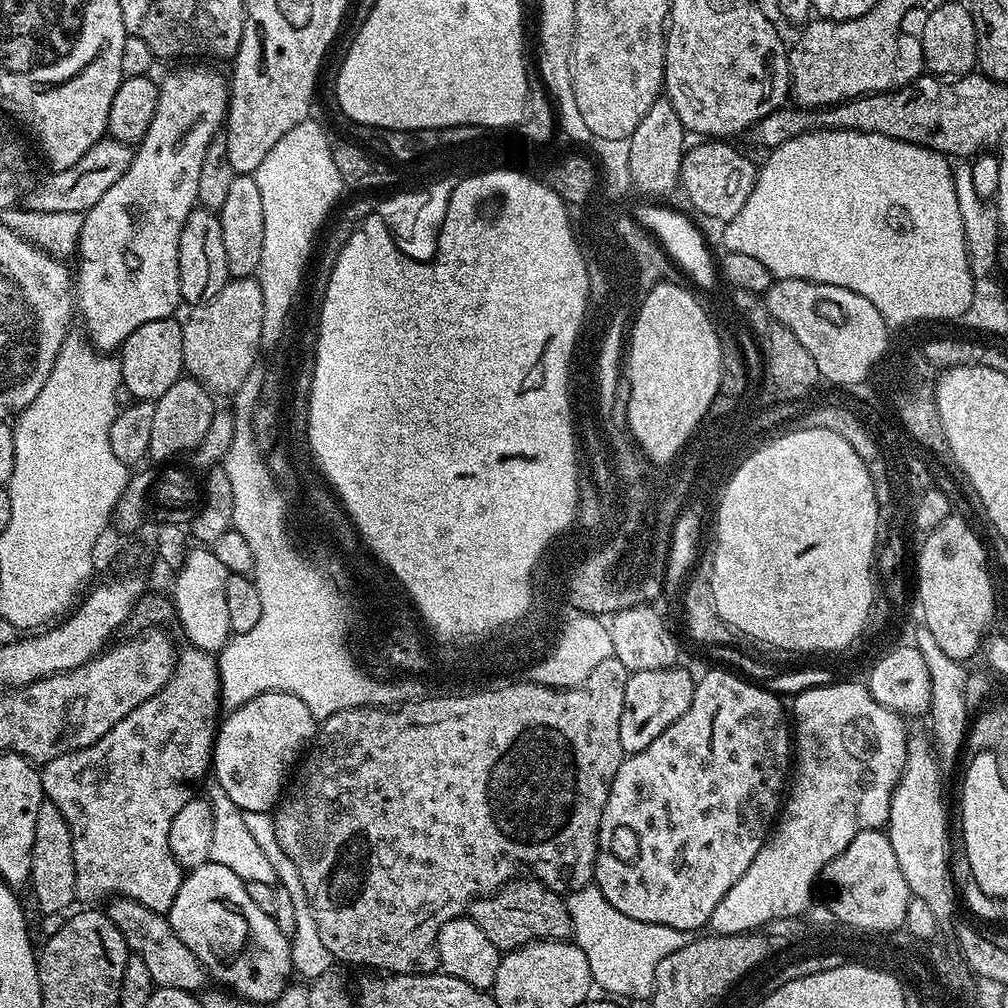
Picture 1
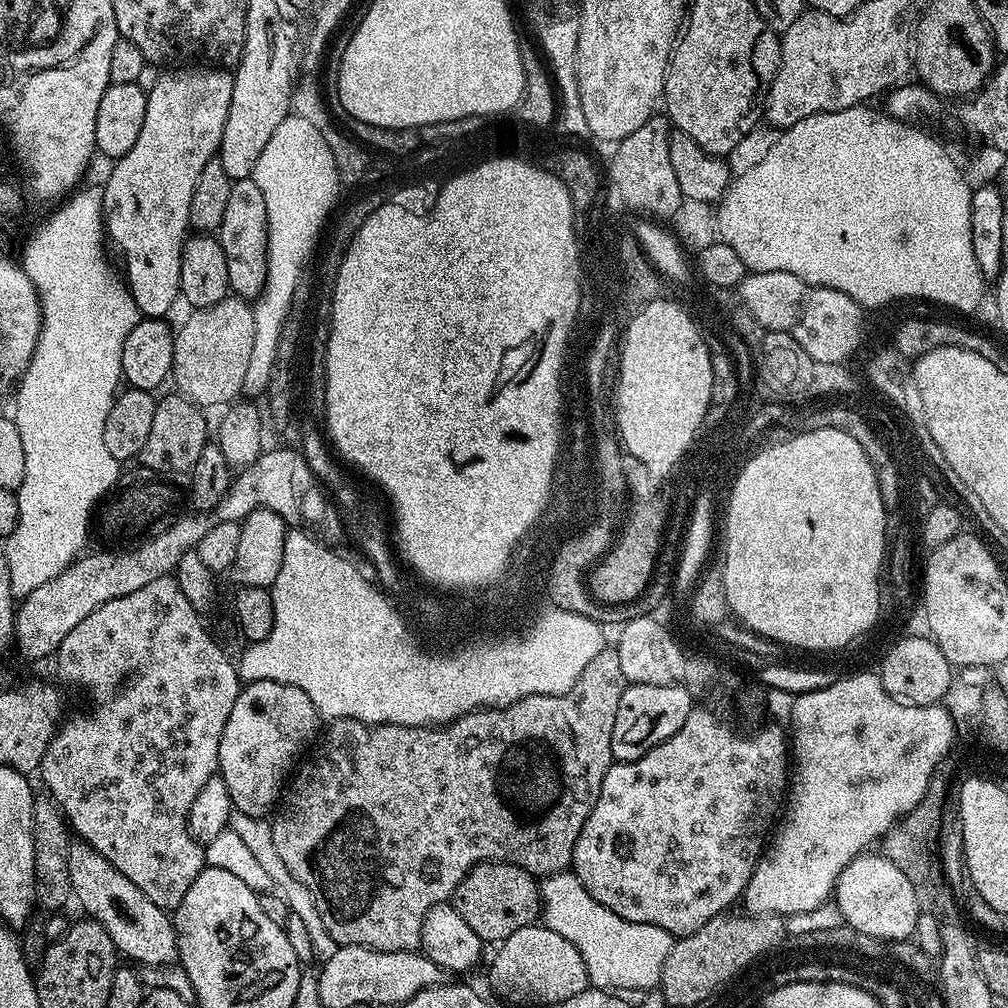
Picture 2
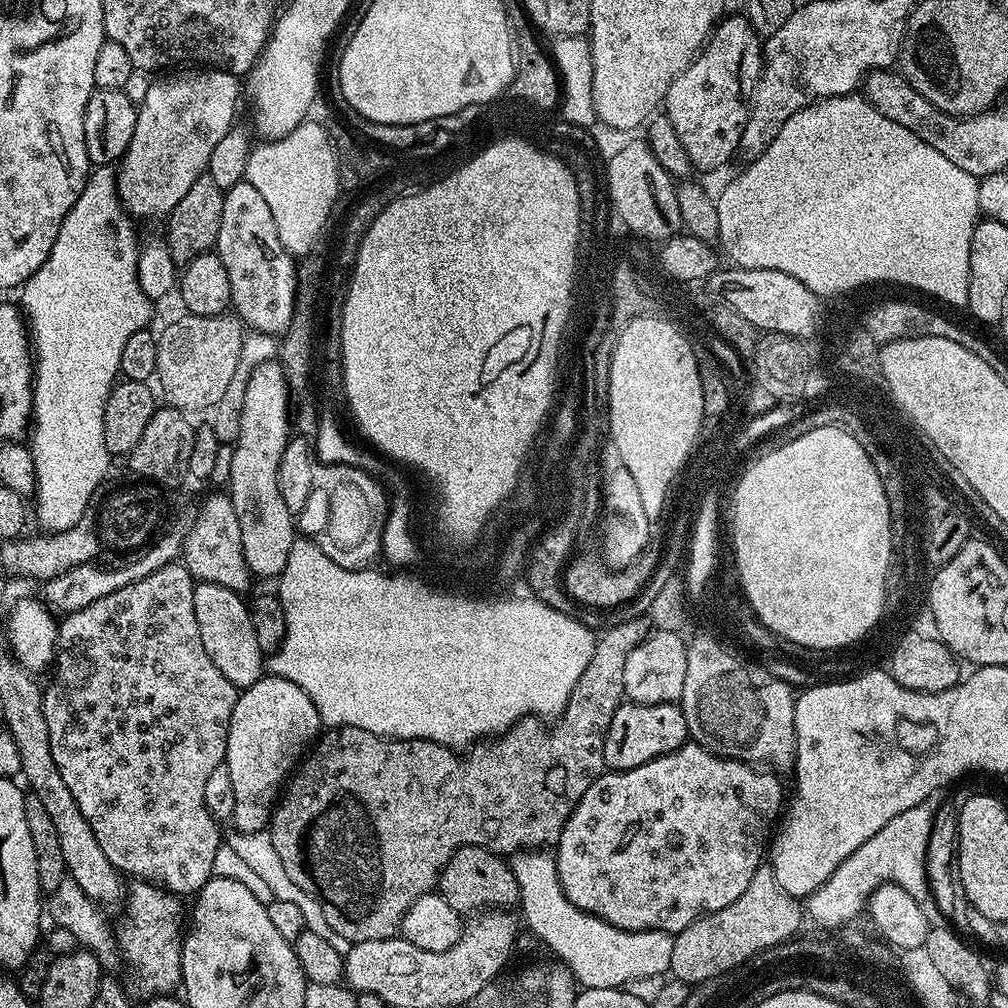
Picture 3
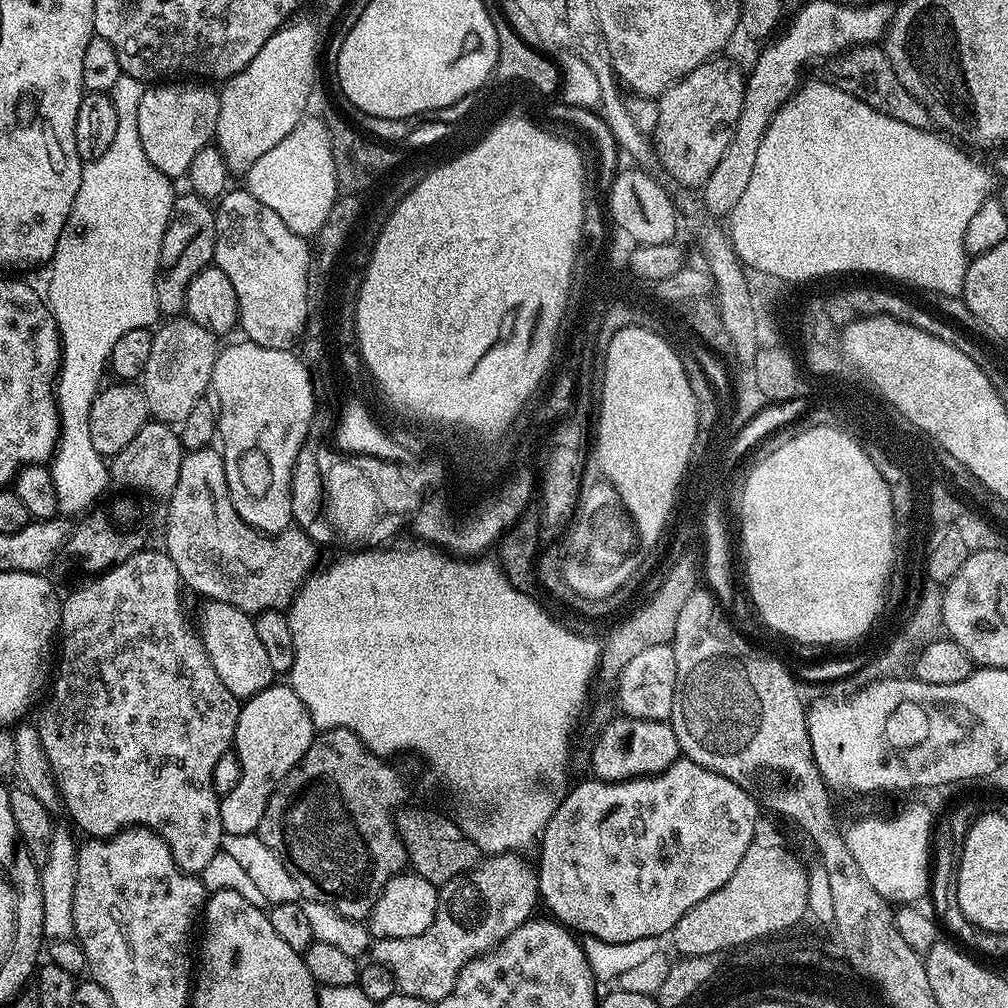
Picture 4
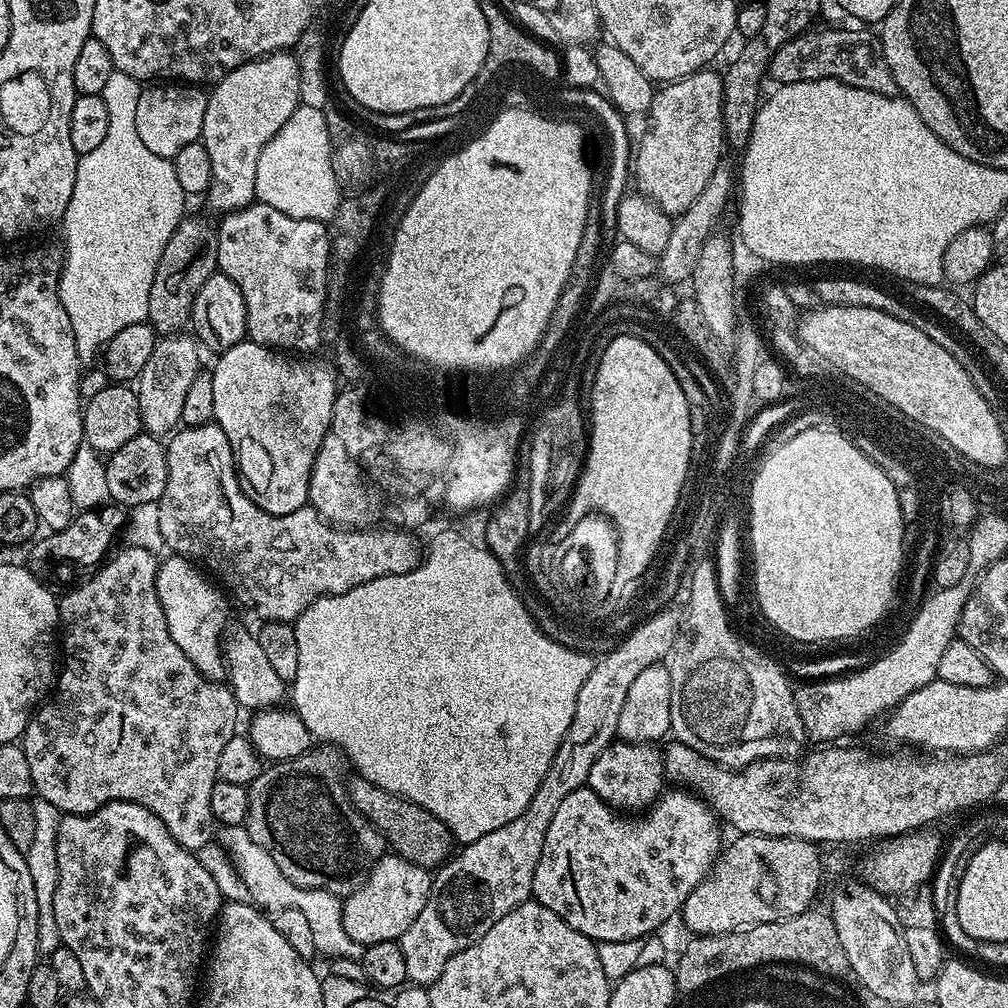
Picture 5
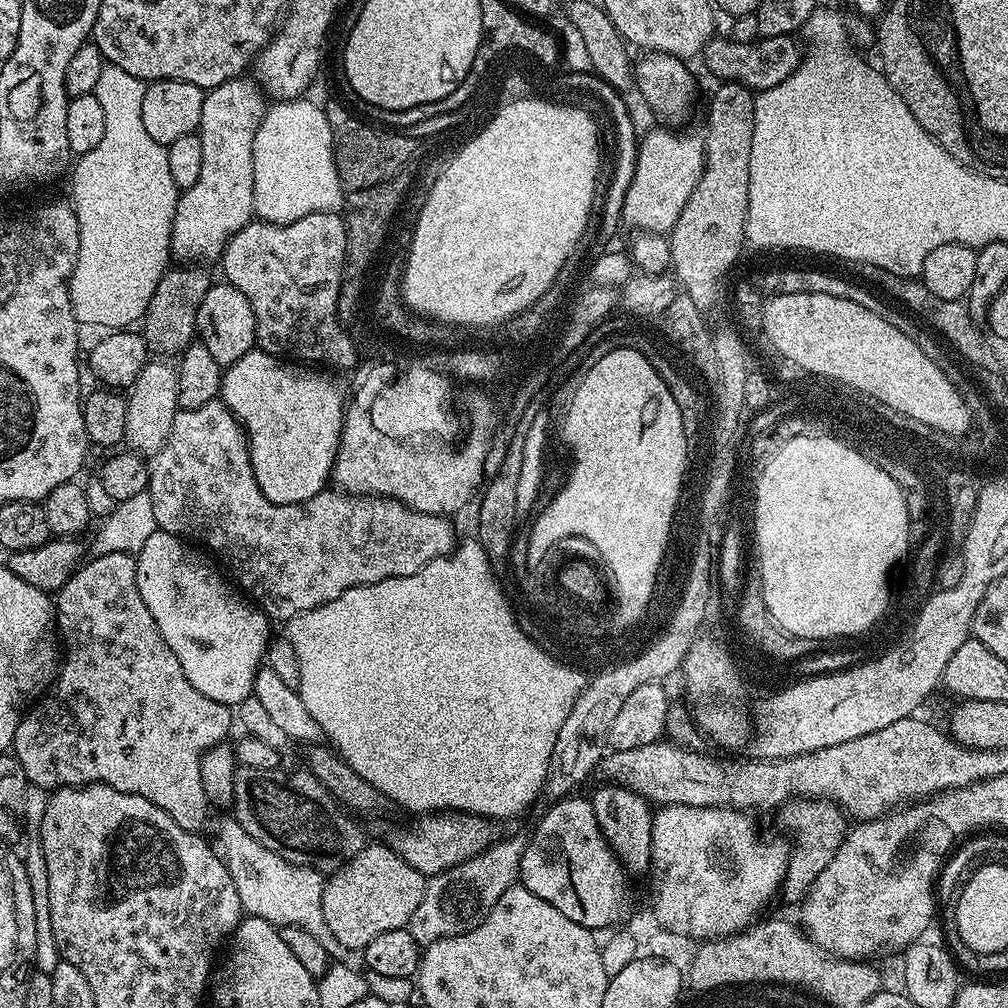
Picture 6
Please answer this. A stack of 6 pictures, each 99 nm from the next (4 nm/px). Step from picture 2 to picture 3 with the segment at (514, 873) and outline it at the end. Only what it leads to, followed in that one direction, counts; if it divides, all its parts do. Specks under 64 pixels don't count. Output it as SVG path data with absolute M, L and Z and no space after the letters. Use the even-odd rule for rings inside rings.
M478 846L460 848L450 858L450 862L446 862L438 881L438 892L453 910L461 914L476 914L481 910L508 910L520 898L511 863L503 855Z

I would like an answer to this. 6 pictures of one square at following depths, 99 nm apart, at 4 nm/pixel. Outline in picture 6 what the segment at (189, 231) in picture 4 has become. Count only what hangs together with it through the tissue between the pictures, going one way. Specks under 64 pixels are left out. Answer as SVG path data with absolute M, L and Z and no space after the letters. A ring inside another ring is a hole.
M175 266L169 267L164 277L158 282L154 290L154 298L144 311L142 321L142 335L144 344L149 353L156 358L176 358L180 353L193 343L197 335L196 319L198 306L202 298L206 298L206 290L212 287L214 280L203 272L200 266ZM144 327L144 328L143 328ZM172 356L172 357L168 357Z

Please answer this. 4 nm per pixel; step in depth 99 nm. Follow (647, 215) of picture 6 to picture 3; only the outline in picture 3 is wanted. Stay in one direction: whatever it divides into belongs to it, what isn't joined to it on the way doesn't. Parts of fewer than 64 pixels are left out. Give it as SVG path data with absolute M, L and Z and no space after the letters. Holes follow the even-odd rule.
M727 16L713 28L700 55L674 78L664 95L663 111L696 170L722 166L737 155L748 117L748 100L764 68L762 38L752 29L747 16Z

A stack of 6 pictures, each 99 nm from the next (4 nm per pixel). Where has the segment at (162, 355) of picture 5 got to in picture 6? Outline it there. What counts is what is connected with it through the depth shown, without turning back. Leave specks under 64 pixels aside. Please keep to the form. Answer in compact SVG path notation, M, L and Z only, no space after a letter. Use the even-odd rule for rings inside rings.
M160 358L149 359L138 378L132 384L126 399L126 430L123 443L131 451L145 457L155 458L170 438L170 426L178 411L176 406L176 368Z

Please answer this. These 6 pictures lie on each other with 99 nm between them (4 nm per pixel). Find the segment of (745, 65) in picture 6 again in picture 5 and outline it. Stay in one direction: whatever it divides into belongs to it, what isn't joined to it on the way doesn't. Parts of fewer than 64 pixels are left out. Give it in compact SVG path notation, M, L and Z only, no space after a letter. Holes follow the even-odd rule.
M864 26L852 27L854 28L824 28L821 32L803 32L798 38L786 42L786 46L778 50L778 54L774 54L767 75L771 79L773 76L777 85L830 78L855 88L870 90L874 94L897 95L894 74L890 74L879 35Z

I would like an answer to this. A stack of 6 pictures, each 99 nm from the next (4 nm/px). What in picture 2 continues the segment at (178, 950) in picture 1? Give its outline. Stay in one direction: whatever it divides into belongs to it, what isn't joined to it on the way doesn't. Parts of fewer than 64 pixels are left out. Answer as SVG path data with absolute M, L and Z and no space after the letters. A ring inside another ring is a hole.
M79 838L69 843L68 865L75 903L80 903L88 911L85 913L98 921L106 934L110 934L121 957L129 956L133 960L131 963L136 966L161 968L164 964L177 963L176 925L173 917L165 909L154 906L154 902L150 902L150 898L146 898L146 894L142 894L142 890L138 890L138 886L134 886L126 874L122 874L122 870L118 870Z

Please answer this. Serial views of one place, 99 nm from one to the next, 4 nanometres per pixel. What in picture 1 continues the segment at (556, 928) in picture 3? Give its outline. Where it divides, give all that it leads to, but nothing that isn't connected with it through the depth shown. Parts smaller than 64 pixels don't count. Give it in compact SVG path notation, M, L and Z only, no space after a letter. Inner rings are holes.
M594 885L579 888L565 899L571 918L572 938L588 958L593 983L604 988L616 998L649 999L653 990L653 978L659 962L688 943L689 935L670 926L640 922L629 918L607 902L605 896Z

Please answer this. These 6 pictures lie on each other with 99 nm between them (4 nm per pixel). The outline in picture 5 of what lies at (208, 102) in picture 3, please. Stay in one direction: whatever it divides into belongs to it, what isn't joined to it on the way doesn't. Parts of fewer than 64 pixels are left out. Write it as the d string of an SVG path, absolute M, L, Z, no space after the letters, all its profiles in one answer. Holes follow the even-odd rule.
M156 82L145 87L138 98L138 110L134 114L134 122L138 122L138 135L153 154L171 160L182 150L182 146L190 146L200 140L202 118L206 114L208 92L203 87L183 82Z

